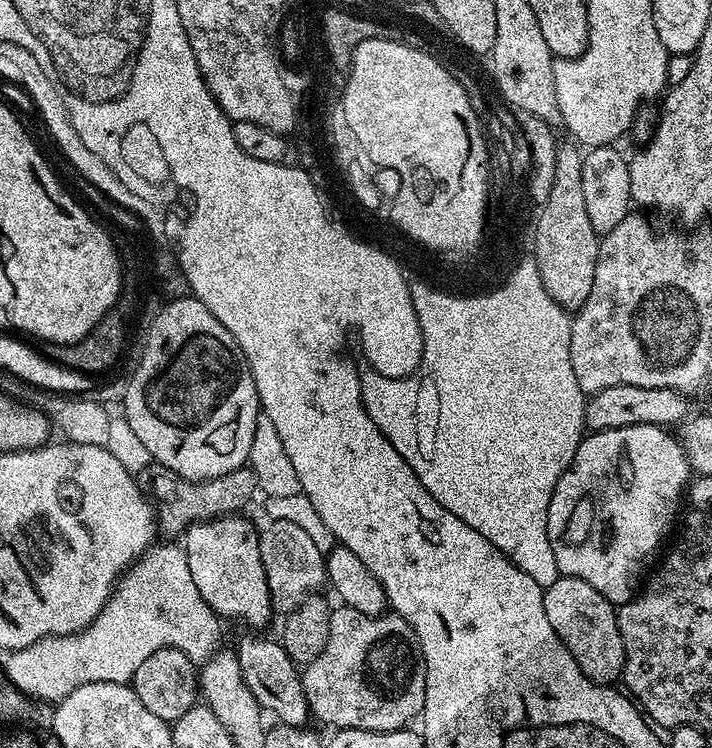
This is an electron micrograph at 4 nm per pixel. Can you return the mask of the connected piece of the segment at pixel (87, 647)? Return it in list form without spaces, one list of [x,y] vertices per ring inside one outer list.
[[[176,542],[157,543],[132,561],[128,571],[116,582],[112,589],[112,597],[102,606],[98,618],[90,622],[80,632],[72,636],[47,636],[38,642],[30,642],[30,646],[22,646],[22,650],[4,652],[2,671],[17,690],[33,701],[52,700],[58,702],[66,698],[78,686],[86,686],[90,682],[118,682],[128,684],[134,678],[134,670],[154,654],[154,650],[173,648],[182,650],[186,658],[190,658],[198,666],[204,665],[221,647],[221,617],[202,598],[198,586],[194,582],[194,574],[190,574],[190,562],[186,562],[183,547]]]

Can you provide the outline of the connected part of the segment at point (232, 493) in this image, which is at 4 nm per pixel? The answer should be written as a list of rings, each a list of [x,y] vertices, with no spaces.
[[[248,466],[230,470],[230,474],[222,474],[209,480],[187,480],[169,471],[165,471],[163,475],[160,485],[156,488],[156,496],[160,499],[158,528],[163,535],[165,532],[168,535],[165,537],[168,538],[179,537],[197,520],[215,520],[218,516],[239,513],[258,492],[255,475]]]

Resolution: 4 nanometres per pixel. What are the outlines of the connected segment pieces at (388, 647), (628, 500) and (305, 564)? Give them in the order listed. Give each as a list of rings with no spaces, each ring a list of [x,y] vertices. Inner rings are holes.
[[[337,606],[331,609],[332,625],[330,626],[330,638],[326,642],[326,650],[314,658],[314,662],[303,665],[302,679],[304,681],[304,693],[308,699],[308,711],[313,717],[316,716],[324,724],[333,724],[333,729],[353,728],[354,730],[374,730],[375,732],[399,732],[407,729],[412,719],[419,717],[424,710],[424,699],[426,698],[426,674],[424,673],[424,655],[420,653],[420,643],[414,634],[414,630],[401,616],[395,614],[383,614],[371,616],[359,613],[358,610]]]
[[[639,424],[638,426],[622,426],[614,430],[602,430],[585,435],[574,454],[574,462],[570,462],[568,469],[560,475],[558,486],[550,498],[548,537],[550,538],[550,546],[554,546],[554,562],[558,562],[561,576],[573,576],[574,578],[582,578],[582,582],[590,582],[590,586],[594,586],[594,590],[598,590],[598,594],[602,594],[613,606],[619,606],[632,600],[642,577],[645,575],[644,567],[651,562],[652,555],[660,548],[660,543],[667,538],[672,523],[674,523],[673,528],[677,523],[678,509],[681,507],[682,497],[690,483],[690,469],[684,447],[681,446],[679,439],[673,433],[671,436],[668,432],[671,431],[667,427],[658,424]]]
[[[274,520],[260,532],[262,566],[266,570],[266,586],[270,590],[272,607],[287,614],[300,605],[305,596],[325,587],[325,557],[314,546],[313,539],[293,522]]]

